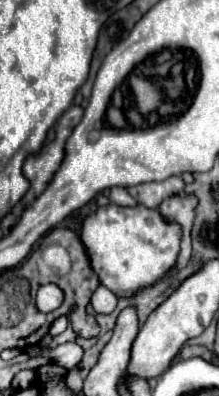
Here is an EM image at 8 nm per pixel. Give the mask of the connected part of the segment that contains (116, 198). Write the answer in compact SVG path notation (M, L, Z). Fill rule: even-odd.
M112 187L110 189L110 201L114 205L122 205L122 207L134 207L134 205L138 205L138 201L132 199L130 193L126 189L122 189L122 187Z

